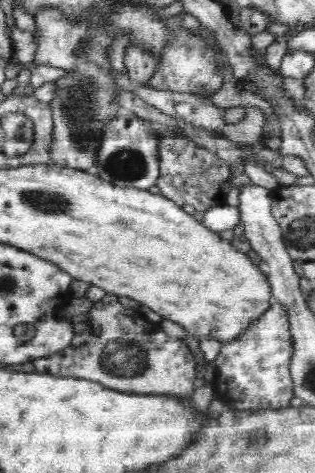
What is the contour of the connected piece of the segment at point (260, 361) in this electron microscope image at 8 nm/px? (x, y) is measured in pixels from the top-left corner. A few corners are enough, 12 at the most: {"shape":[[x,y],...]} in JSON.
{"shape":[[272,302],[214,358],[214,396],[287,408],[292,322]]}

